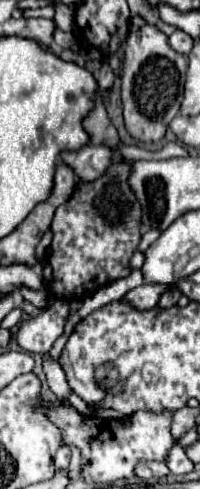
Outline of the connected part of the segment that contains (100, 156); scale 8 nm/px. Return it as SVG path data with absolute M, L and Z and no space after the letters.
M85 144L79 150L63 150L59 158L69 164L79 180L95 180L115 160L115 154L105 144Z

